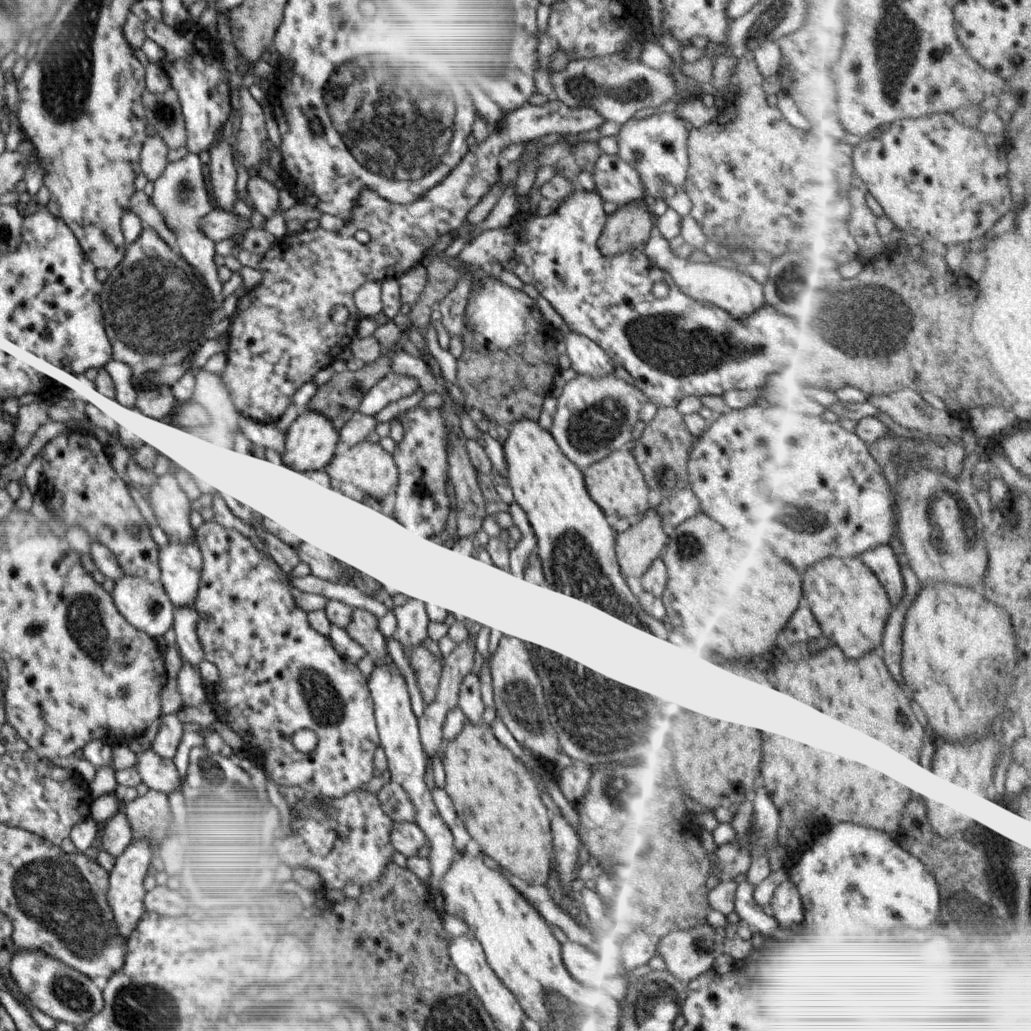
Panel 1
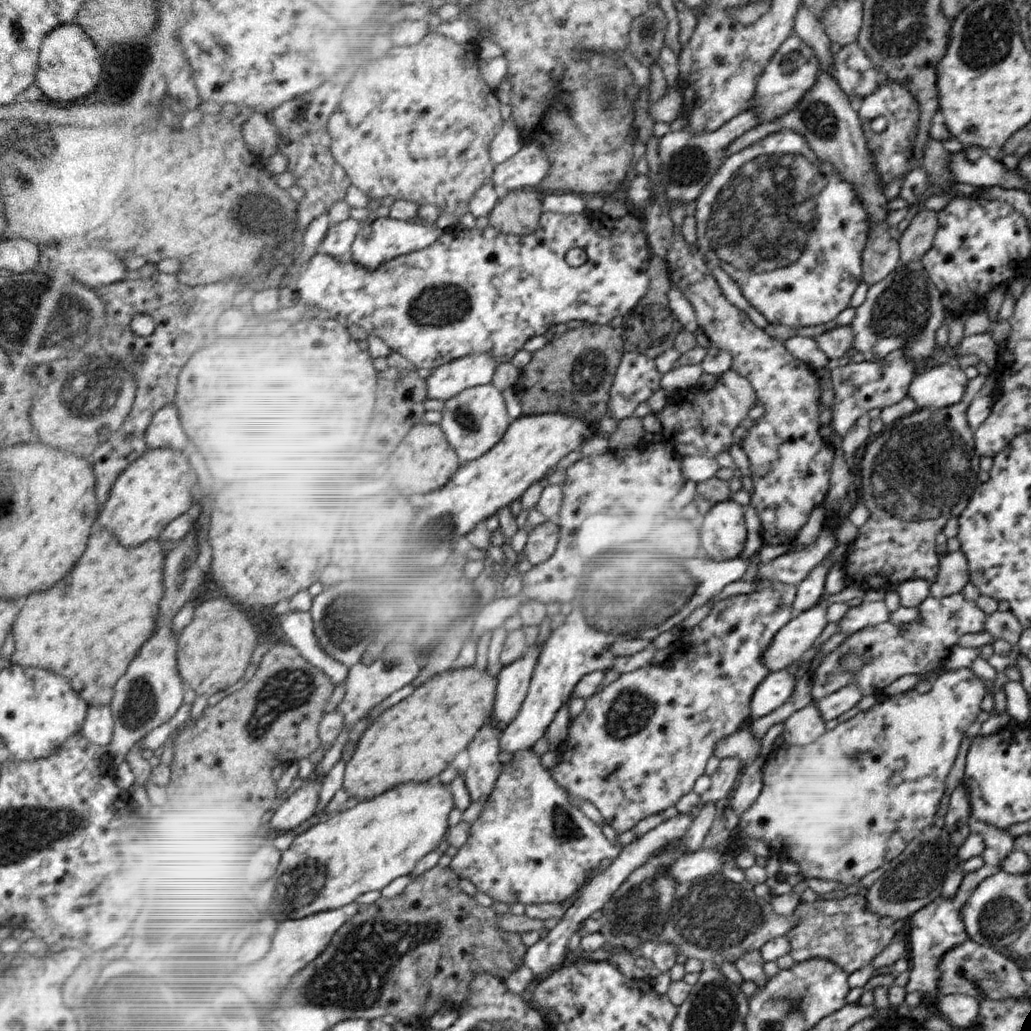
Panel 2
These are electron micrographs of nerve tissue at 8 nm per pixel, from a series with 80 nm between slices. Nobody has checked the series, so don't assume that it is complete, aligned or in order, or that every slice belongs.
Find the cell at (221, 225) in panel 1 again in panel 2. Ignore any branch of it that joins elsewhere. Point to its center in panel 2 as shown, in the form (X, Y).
(945, 384)

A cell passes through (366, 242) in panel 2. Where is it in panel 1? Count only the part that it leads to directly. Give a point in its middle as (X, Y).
(738, 293)

